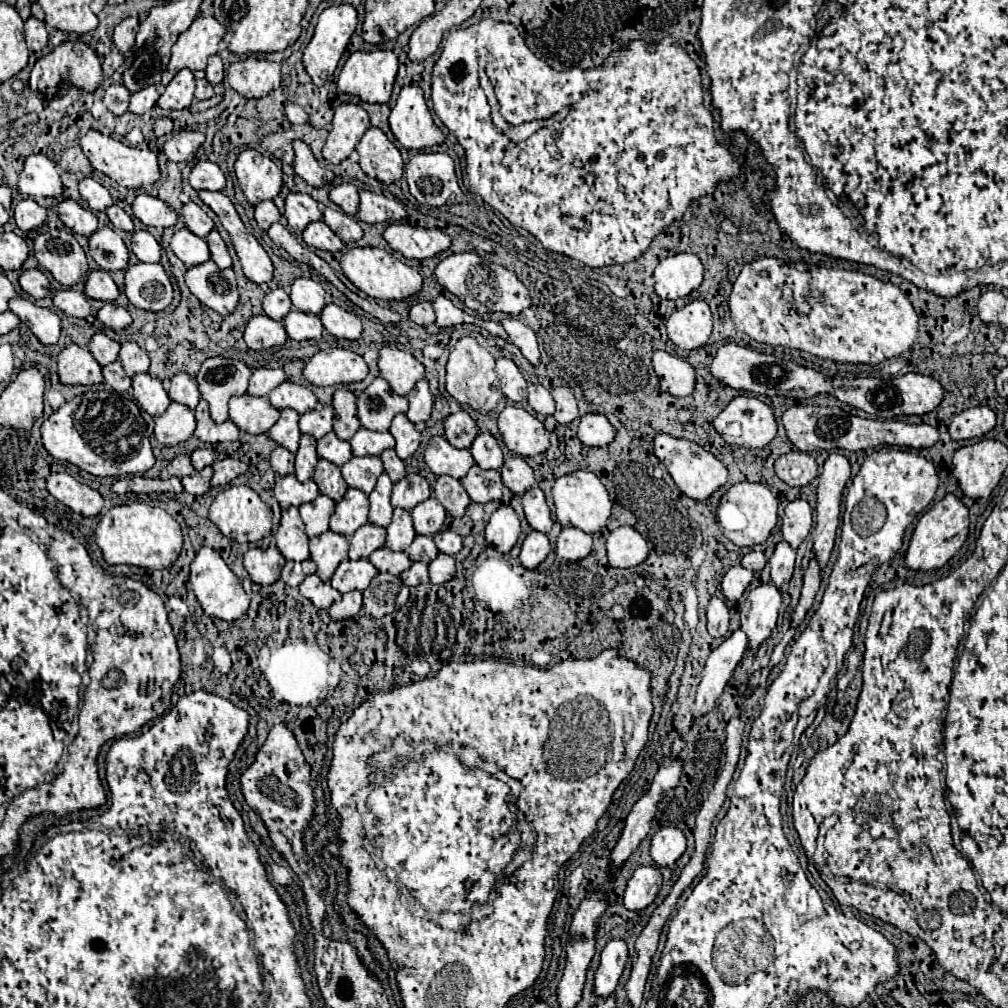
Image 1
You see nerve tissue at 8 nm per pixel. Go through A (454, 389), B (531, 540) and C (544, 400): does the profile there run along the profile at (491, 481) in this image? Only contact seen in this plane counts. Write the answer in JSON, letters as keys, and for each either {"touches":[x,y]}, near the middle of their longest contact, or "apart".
{"A":"apart","B":"apart","C":"apart"}

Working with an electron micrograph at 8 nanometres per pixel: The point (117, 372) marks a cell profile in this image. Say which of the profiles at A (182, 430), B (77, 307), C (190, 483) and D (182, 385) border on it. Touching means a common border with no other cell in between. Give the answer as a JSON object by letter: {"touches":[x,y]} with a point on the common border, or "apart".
{"A":"apart","B":"apart","C":"apart","D":"apart"}

